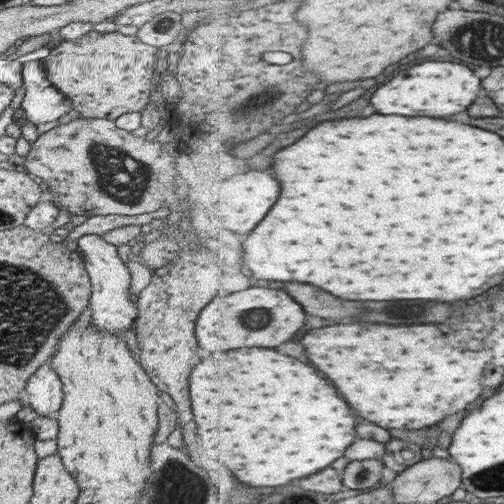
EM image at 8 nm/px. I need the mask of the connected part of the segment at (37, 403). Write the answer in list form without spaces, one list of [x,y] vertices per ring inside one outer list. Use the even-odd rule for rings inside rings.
[[[45,362],[27,378],[24,392],[31,410],[38,416],[55,414],[63,402],[63,383],[57,371]]]

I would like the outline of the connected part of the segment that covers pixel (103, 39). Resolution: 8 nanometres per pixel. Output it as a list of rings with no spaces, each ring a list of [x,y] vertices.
[[[116,30],[111,33],[89,31],[72,41],[61,41],[49,54],[42,58],[40,64],[47,72],[51,86],[71,102],[71,109],[85,118],[103,118],[114,121],[117,116],[129,112],[140,112],[149,103],[149,92],[156,81],[153,69],[157,47],[149,46],[136,35],[123,35]]]

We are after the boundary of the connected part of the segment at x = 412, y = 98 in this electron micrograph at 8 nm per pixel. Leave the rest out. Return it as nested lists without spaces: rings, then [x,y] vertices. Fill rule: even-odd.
[[[425,62],[419,66],[413,66],[411,70],[403,70],[399,76],[395,76],[391,82],[387,82],[383,88],[379,88],[371,102],[377,108],[379,114],[401,114],[401,116],[453,116],[467,106],[475,102],[479,96],[483,84],[481,78],[475,76],[475,72],[465,64],[453,64],[453,62]]]

